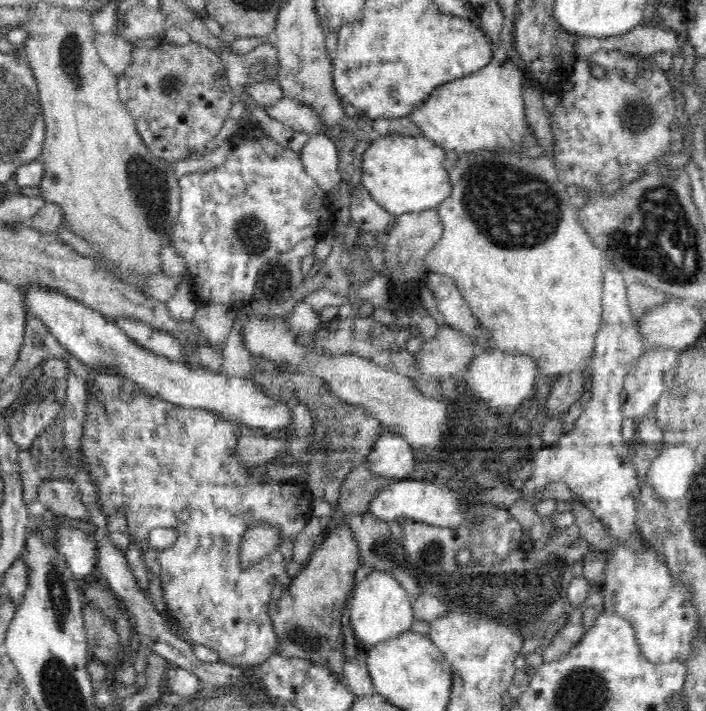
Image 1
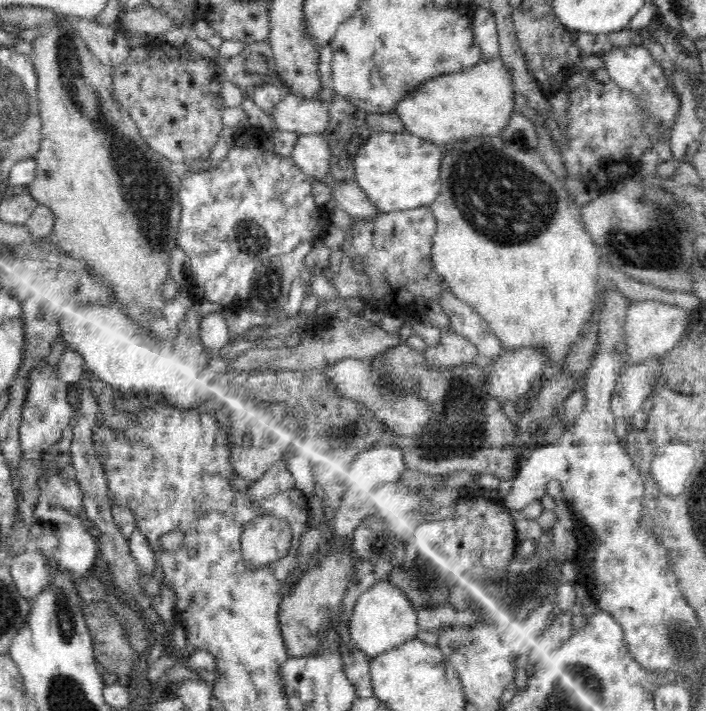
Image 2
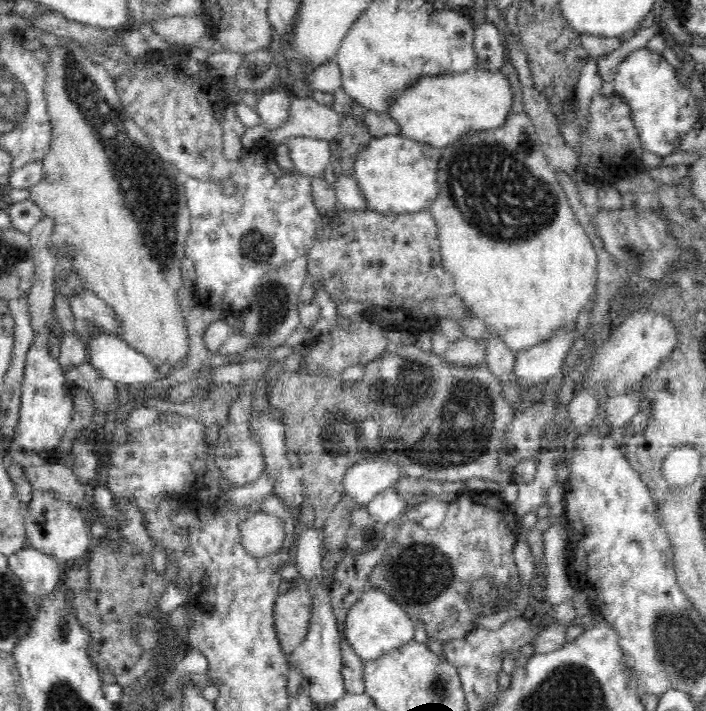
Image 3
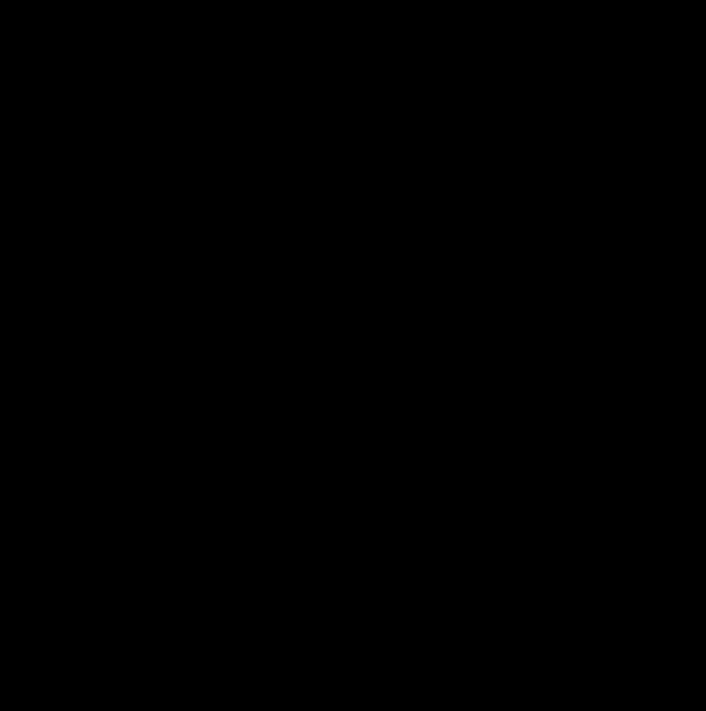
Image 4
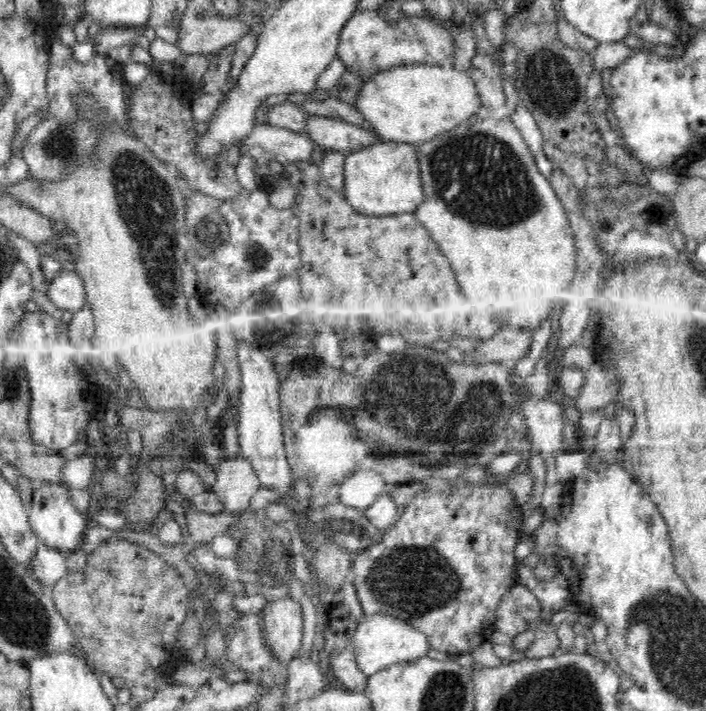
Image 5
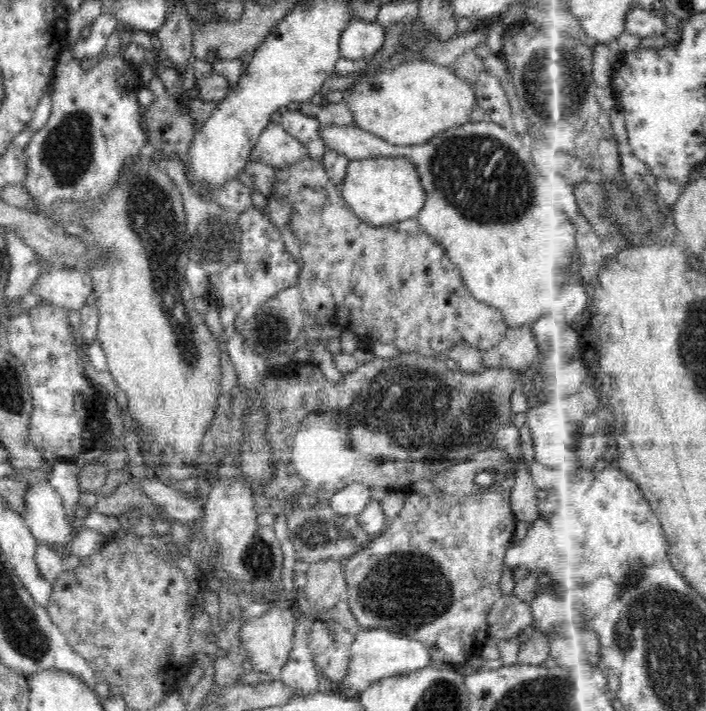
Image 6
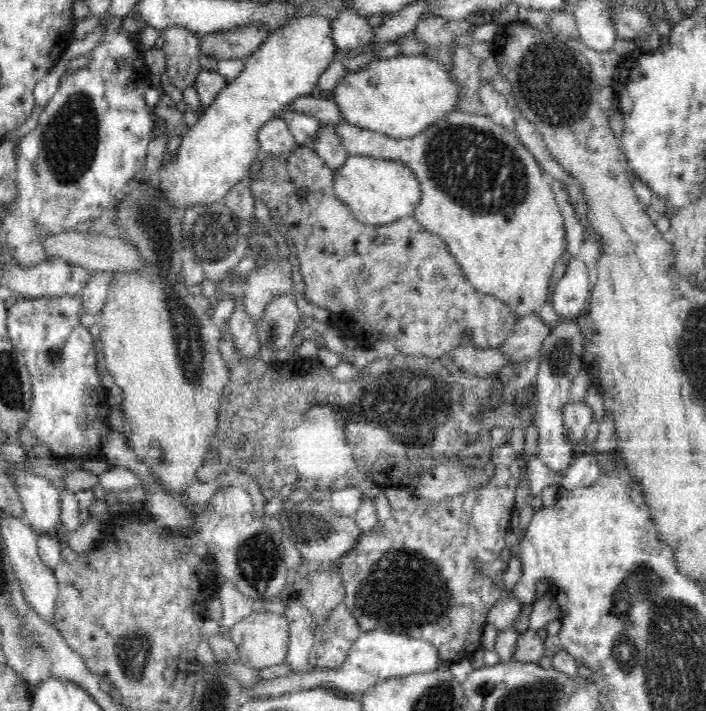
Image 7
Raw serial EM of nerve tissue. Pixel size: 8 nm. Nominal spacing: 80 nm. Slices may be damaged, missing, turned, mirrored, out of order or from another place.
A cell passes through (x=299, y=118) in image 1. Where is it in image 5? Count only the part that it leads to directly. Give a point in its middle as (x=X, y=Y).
(x=329, y=133)

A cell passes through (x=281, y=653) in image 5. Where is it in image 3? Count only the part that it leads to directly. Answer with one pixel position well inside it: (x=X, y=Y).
(x=293, y=610)

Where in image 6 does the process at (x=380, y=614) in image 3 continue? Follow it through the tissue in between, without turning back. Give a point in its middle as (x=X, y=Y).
(x=376, y=654)

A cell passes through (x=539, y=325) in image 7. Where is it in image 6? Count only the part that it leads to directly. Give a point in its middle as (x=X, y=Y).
(x=517, y=351)

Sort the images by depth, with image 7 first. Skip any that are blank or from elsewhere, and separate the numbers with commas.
7, 6, 5, 3, 2, 1

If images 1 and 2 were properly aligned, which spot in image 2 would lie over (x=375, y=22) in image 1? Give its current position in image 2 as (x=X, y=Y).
(x=371, y=19)

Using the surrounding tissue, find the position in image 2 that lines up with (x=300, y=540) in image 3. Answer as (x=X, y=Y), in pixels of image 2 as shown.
(x=304, y=543)

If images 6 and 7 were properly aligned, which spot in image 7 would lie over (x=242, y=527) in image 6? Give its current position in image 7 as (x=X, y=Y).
(x=242, y=522)

